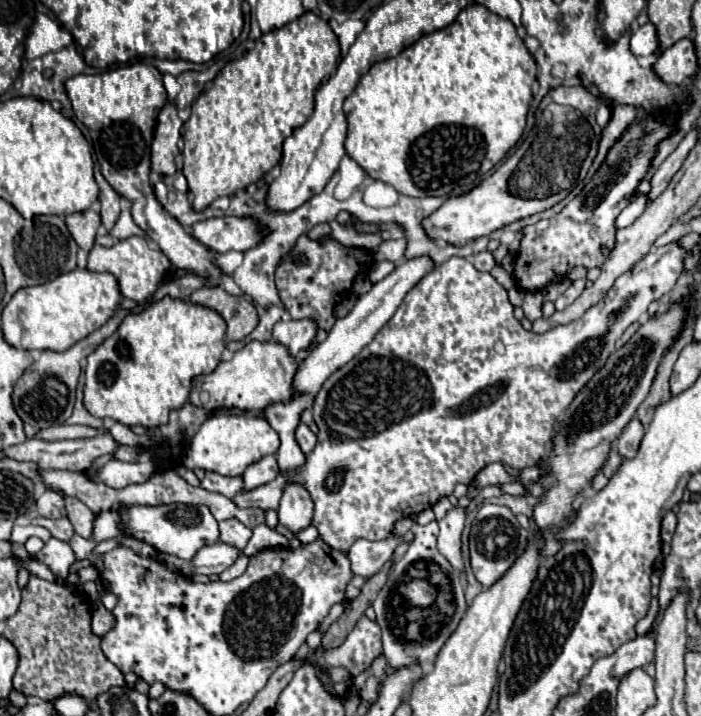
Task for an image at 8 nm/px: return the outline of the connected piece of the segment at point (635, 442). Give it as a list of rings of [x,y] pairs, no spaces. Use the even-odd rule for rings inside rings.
[[[634,418],[634,420],[624,428],[624,432],[622,432],[620,438],[618,438],[618,446],[616,446],[618,454],[620,454],[622,458],[634,458],[636,452],[638,452],[640,442],[642,442],[642,436],[644,436],[644,426],[640,424],[638,418]]]

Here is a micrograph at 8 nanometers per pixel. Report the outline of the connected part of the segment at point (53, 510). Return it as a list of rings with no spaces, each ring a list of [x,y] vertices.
[[[46,490],[38,498],[38,514],[44,516],[44,518],[62,518],[62,516],[66,516],[64,498],[60,494],[56,494],[54,490]]]

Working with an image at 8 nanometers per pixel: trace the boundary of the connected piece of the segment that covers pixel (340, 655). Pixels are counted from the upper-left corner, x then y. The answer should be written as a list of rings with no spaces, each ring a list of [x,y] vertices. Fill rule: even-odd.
[[[362,616],[340,648],[324,652],[324,662],[328,666],[344,666],[352,676],[356,676],[364,668],[368,668],[370,662],[380,652],[382,652],[380,628],[376,622]]]

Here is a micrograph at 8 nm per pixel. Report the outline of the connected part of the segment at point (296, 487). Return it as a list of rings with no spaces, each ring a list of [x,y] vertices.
[[[288,482],[278,508],[280,524],[288,526],[292,532],[300,532],[302,528],[310,526],[312,512],[314,512],[314,504],[306,488],[302,488],[302,484],[298,482]]]

